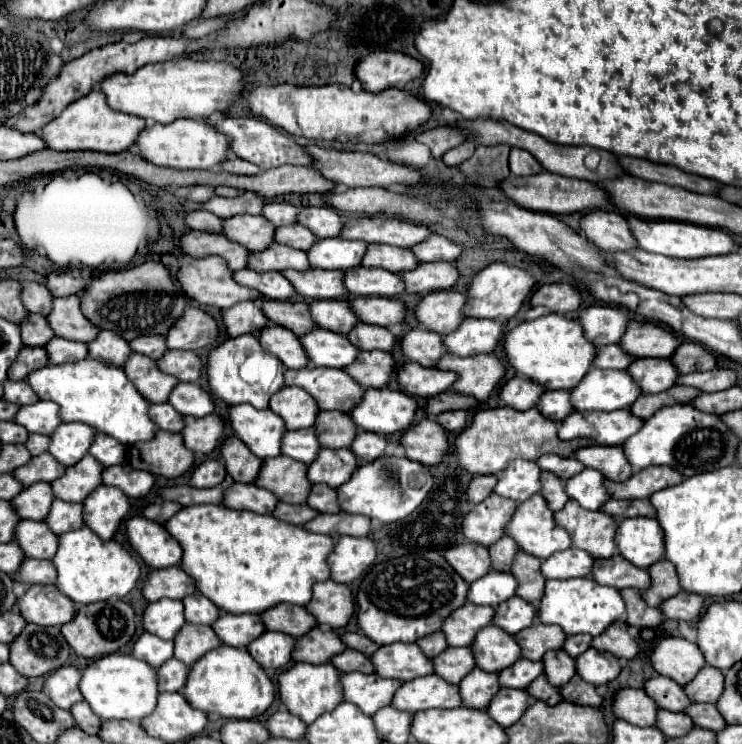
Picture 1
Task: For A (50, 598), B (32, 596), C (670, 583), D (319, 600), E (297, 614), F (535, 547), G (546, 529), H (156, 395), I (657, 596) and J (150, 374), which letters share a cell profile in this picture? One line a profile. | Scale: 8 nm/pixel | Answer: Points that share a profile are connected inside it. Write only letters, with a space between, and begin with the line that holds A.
A B
C I
D
E
F G
H J

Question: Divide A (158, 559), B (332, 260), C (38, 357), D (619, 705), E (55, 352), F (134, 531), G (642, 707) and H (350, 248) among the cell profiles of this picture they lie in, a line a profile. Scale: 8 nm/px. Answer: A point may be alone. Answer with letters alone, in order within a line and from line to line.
A F
B H
C
D G
E

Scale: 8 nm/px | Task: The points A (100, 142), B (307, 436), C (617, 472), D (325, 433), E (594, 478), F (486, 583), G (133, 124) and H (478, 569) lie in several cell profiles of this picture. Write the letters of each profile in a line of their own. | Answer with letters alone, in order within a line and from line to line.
A G
B
C
D
E
F
H

